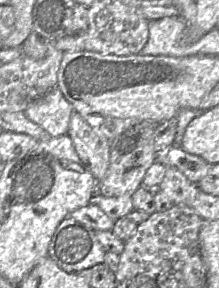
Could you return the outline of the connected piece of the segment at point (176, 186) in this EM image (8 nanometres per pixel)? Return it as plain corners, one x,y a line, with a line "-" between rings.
166,167
165,176
158,189
163,192
174,205
190,207
198,194
197,184
190,182
175,167

